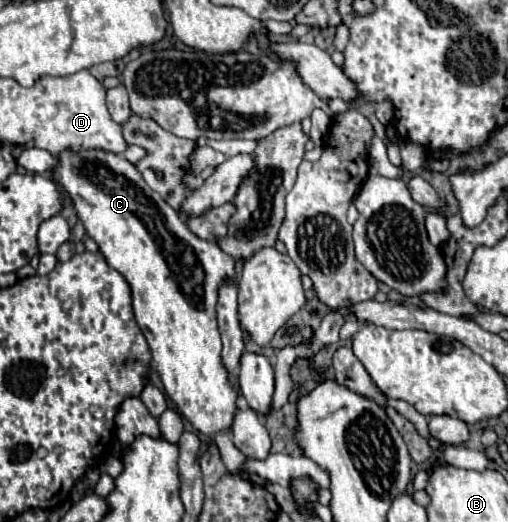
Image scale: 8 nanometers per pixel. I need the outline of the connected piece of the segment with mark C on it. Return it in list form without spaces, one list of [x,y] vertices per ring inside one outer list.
[[[82,151],[82,153],[62,153],[58,157],[58,167],[54,169],[54,177],[56,181],[68,191],[68,195],[72,197],[74,201],[74,209],[76,213],[80,215],[80,221],[84,223],[86,227],[86,233],[98,243],[102,255],[106,257],[108,265],[114,267],[118,273],[124,275],[124,279],[128,281],[130,289],[132,289],[132,305],[134,305],[134,315],[138,317],[138,325],[150,345],[150,351],[152,351],[152,361],[154,361],[154,367],[164,383],[164,389],[166,389],[166,395],[168,399],[176,405],[178,413],[188,419],[192,423],[192,427],[198,431],[198,433],[204,433],[208,437],[216,435],[216,433],[222,433],[222,431],[230,431],[232,429],[232,417],[236,417],[236,401],[238,401],[238,391],[232,387],[230,383],[230,373],[228,369],[224,367],[222,363],[222,341],[220,341],[220,331],[218,327],[212,327],[212,319],[216,319],[216,299],[218,299],[218,287],[220,283],[224,281],[224,277],[232,277],[234,275],[234,261],[232,257],[228,257],[216,243],[210,243],[210,241],[204,241],[200,237],[196,237],[182,221],[182,217],[178,215],[178,211],[174,211],[156,191],[152,191],[146,181],[140,177],[138,169],[124,157],[124,155],[114,155],[114,153],[104,153],[104,151]]]

